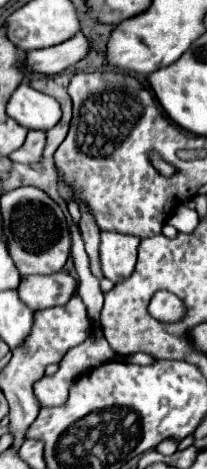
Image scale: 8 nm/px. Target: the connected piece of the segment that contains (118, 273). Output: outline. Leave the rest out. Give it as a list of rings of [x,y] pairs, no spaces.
[[[100,232],[100,262],[102,272],[114,284],[126,280],[136,266],[136,254],[140,240],[132,234],[120,232]]]

